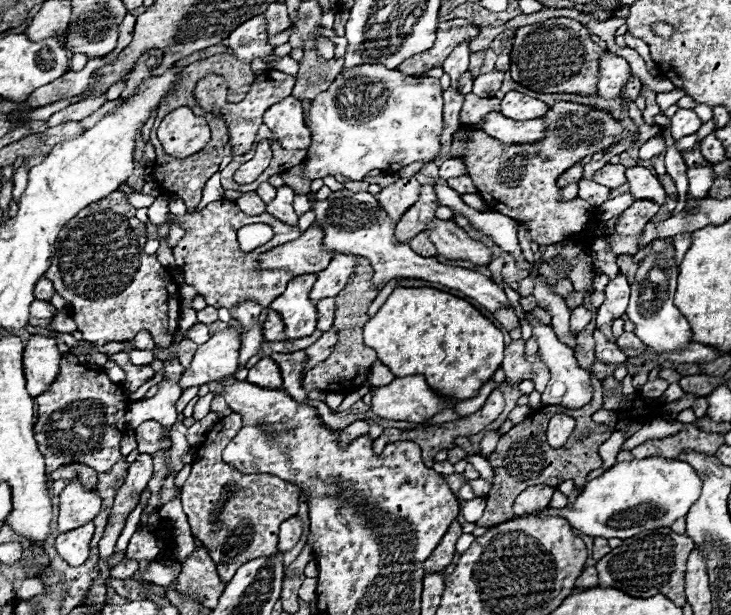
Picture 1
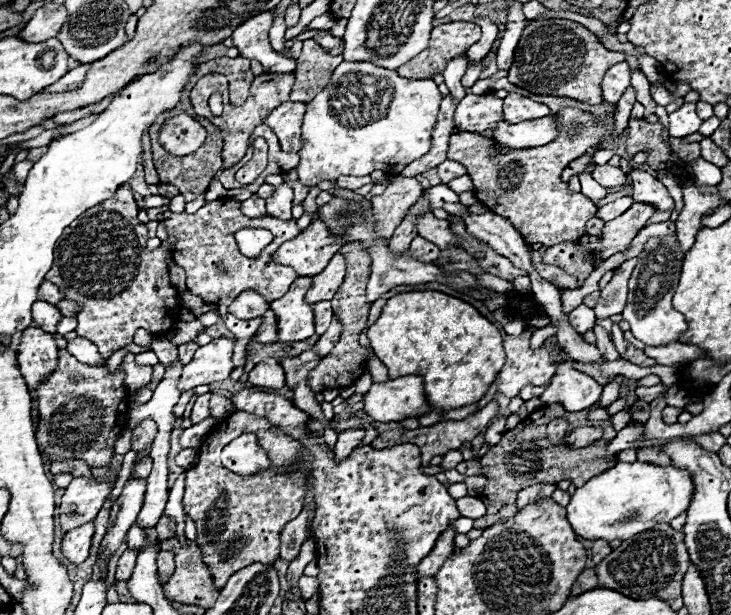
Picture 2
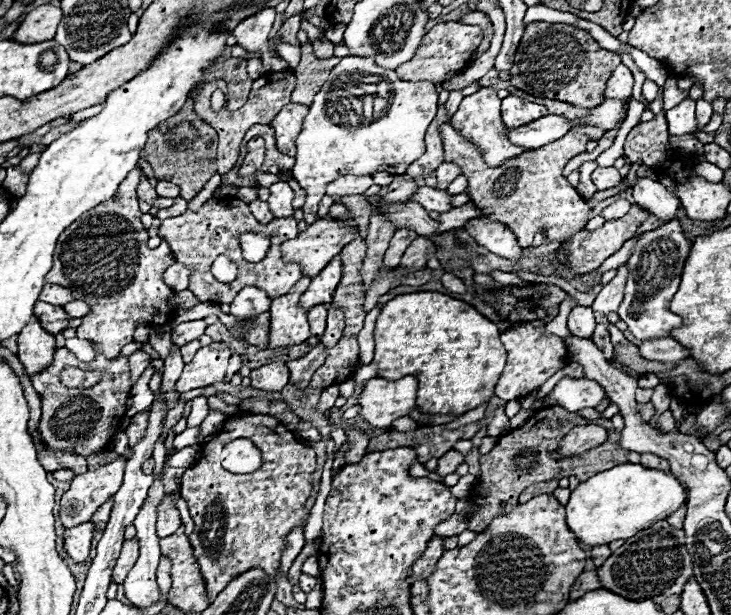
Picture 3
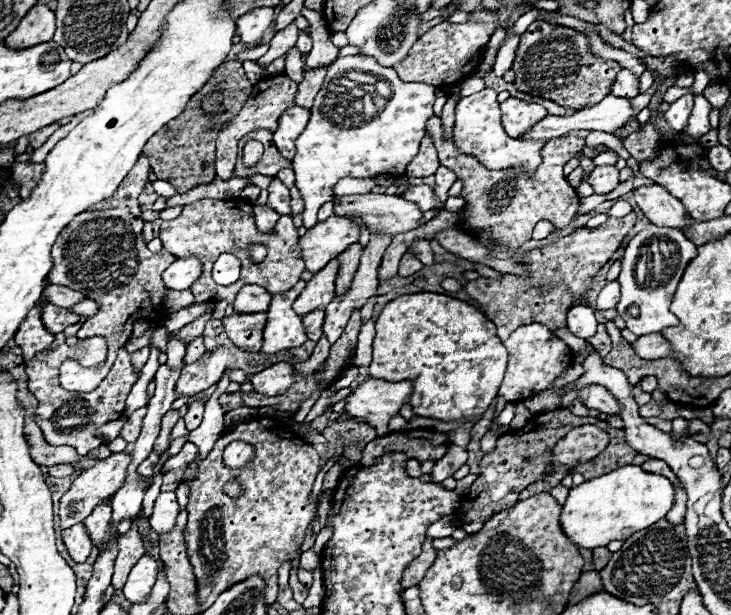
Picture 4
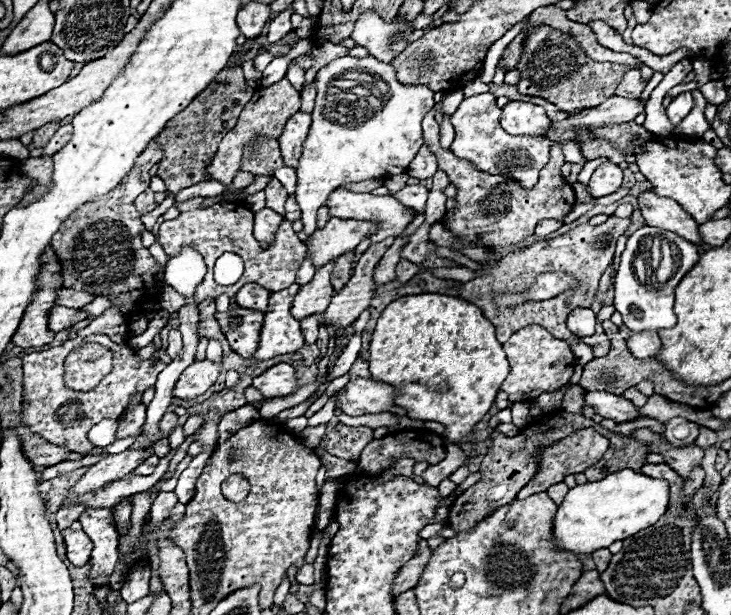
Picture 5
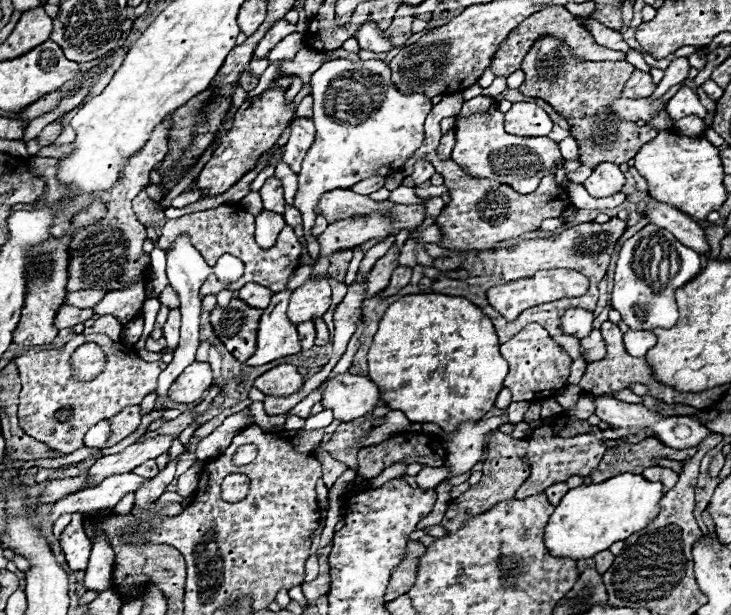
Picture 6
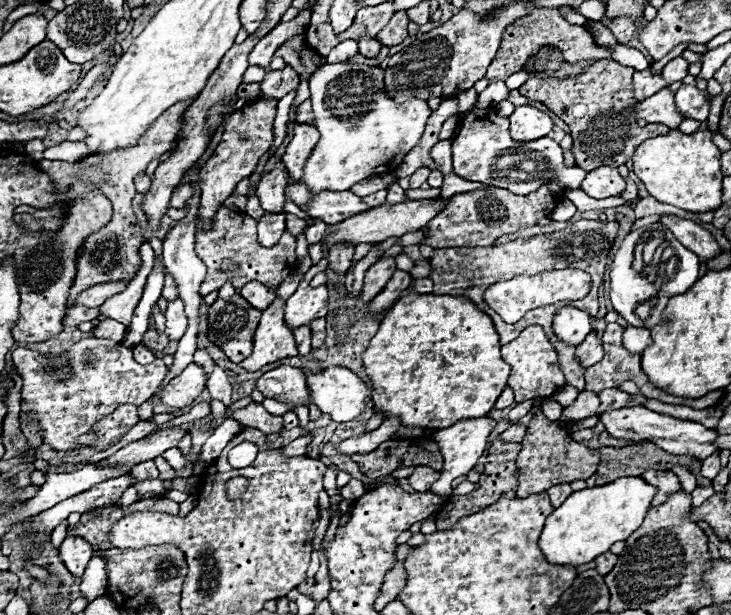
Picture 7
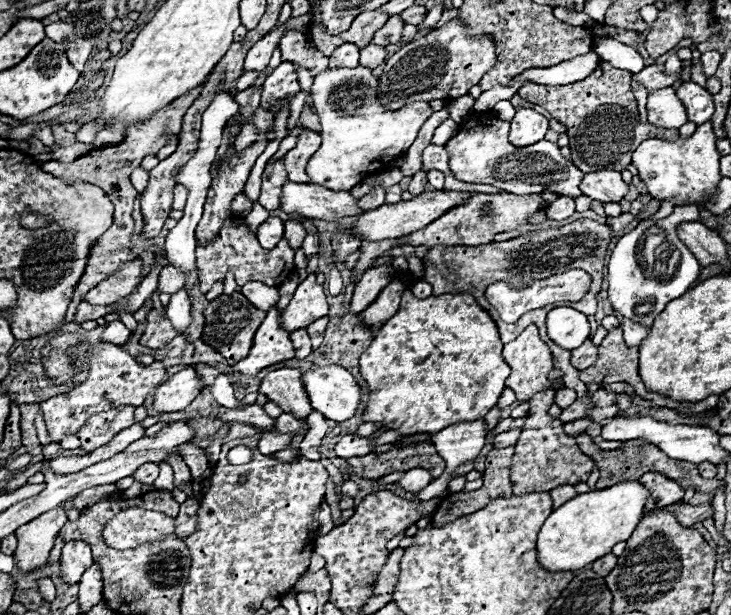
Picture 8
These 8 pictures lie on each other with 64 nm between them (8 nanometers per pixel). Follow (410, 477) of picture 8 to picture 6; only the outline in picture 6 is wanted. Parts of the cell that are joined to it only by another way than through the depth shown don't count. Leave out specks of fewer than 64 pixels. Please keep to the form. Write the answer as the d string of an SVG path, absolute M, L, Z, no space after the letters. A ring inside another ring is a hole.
M424 466L418 474L416 474L416 486L420 486L422 490L430 490L430 488L436 488L448 474L448 468L442 466L442 468L430 468L430 466Z

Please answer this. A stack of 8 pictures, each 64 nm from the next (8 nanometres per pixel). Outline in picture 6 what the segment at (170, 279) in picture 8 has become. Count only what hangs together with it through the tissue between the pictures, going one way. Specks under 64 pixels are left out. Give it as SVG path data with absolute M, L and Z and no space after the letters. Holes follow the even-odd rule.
M166 286L164 290L162 290L162 294L160 294L160 298L158 298L162 304L166 304L168 308L176 308L180 302L178 302L178 294L174 292L174 288L172 286Z

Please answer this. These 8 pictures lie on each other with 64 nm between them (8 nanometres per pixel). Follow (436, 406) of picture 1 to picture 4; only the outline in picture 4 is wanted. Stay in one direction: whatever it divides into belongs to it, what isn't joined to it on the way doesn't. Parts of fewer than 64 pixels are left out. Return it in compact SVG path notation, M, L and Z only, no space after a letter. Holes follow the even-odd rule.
M368 378L358 388L350 390L350 394L346 396L344 410L354 418L366 418L376 428L376 434L382 436L382 434L388 434L388 418L398 414L400 406L410 398L410 394L412 394L412 384L406 380L396 384L396 382L386 382L378 378Z

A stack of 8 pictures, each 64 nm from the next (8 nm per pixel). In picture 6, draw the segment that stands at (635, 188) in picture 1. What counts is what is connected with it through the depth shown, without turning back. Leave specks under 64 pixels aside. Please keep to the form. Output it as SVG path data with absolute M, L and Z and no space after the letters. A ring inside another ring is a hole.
M654 200L646 216L652 220L652 224L670 230L684 246L690 246L698 254L710 252L710 244L706 240L704 228L696 224L692 218L688 218L686 214L682 214L678 208L670 204L660 204Z

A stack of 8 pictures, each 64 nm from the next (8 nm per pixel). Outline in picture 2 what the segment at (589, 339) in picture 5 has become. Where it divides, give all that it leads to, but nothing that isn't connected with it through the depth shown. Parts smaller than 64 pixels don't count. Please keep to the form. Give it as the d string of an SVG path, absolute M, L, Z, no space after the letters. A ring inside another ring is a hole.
M596 324L596 326L594 326L594 334L596 334L596 346L598 346L598 350L602 352L604 360L618 360L620 354L616 352L616 348L614 348L608 332L606 332L602 326Z

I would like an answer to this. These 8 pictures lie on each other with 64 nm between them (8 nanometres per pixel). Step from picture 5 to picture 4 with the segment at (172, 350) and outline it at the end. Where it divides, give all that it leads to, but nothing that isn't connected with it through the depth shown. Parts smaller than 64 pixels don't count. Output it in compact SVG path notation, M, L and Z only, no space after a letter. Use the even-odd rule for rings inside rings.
M170 334L170 340L168 340L168 348L166 348L166 354L168 354L168 366L180 366L182 358L184 358L184 352L186 352L186 344L180 340L178 334Z

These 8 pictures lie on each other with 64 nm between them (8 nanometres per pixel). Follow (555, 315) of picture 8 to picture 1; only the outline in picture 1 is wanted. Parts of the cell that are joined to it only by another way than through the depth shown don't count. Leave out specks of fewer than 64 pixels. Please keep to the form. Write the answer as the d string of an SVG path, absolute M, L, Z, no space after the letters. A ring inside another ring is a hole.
M578 306L572 310L572 316L570 316L570 330L572 334L578 334L580 330L584 330L588 324L592 322L592 312L584 306Z

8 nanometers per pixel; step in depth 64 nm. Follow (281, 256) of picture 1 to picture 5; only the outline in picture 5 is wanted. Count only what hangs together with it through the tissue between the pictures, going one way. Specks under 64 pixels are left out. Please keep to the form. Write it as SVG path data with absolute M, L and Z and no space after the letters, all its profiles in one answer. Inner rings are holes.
M330 218L322 230L316 230L308 238L308 256L314 266L324 266L340 254L354 250L364 238L378 230L374 222L350 222L342 218Z

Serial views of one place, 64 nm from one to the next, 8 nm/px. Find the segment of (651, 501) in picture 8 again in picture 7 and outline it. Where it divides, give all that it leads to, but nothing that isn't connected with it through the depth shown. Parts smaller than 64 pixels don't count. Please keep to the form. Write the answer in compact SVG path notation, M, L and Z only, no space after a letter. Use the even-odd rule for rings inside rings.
M646 470L642 476L640 476L644 482L650 482L652 486L656 486L656 496L652 500L652 506L660 506L664 504L674 492L682 490L680 486L680 480L676 478L676 474L672 472L664 472L664 470Z

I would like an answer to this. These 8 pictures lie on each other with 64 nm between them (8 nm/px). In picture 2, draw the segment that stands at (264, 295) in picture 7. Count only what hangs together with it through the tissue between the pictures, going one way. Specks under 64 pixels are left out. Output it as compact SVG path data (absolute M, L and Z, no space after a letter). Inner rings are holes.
M244 290L230 306L228 312L240 320L252 320L262 316L270 304L256 292L256 290Z

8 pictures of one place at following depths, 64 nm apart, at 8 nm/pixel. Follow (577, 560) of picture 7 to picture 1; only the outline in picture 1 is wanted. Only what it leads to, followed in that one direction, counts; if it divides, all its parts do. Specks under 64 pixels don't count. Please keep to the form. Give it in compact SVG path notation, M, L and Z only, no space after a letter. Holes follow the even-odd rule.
M644 458L618 462L602 476L590 480L576 496L576 502L558 510L558 516L564 516L580 534L626 540L644 530L672 526L676 518L686 516L690 506L698 500L700 486L702 482L694 468L680 460Z

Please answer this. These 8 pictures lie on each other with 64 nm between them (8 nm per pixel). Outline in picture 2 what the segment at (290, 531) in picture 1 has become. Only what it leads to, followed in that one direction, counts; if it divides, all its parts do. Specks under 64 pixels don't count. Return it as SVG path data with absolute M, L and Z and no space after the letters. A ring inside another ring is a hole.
M304 508L302 514L298 518L294 518L292 522L286 524L284 532L282 532L282 546L280 546L280 558L290 562L298 556L300 546L304 544L307 537L307 520L310 514L310 508Z

